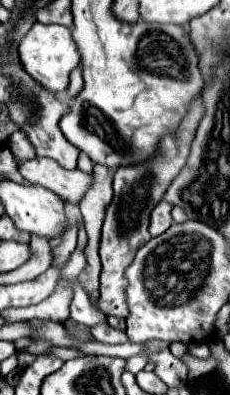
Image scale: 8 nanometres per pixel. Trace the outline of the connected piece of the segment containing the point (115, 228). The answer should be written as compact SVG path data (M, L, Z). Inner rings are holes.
M202 95L194 99L190 105L188 115L184 117L182 125L178 127L176 135L166 135L160 143L160 153L142 165L136 167L120 167L114 173L114 197L112 203L106 209L104 225L102 225L102 239L100 239L100 259L102 259L102 273L100 273L100 301L98 309L104 315L114 315L120 319L128 317L128 303L126 303L126 287L128 279L124 275L126 267L132 263L136 251L150 241L148 233L148 221L150 211L156 207L156 203L162 199L168 185L174 181L174 177L180 173L188 159L190 143L194 139L196 127L202 119L204 107L202 107Z

